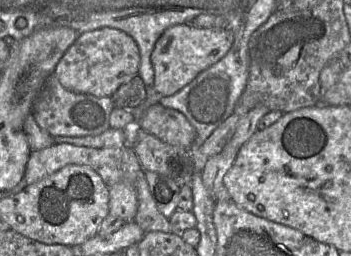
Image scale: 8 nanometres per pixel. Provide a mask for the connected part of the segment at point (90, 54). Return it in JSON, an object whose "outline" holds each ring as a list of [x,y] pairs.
{"outline":[[[104,27],[79,34],[59,60],[53,76],[74,93],[111,97],[122,84],[137,75],[139,65],[140,53],[134,39],[118,29]]]}

